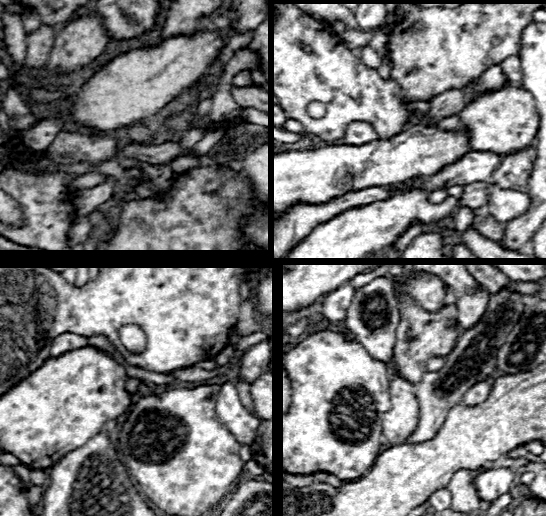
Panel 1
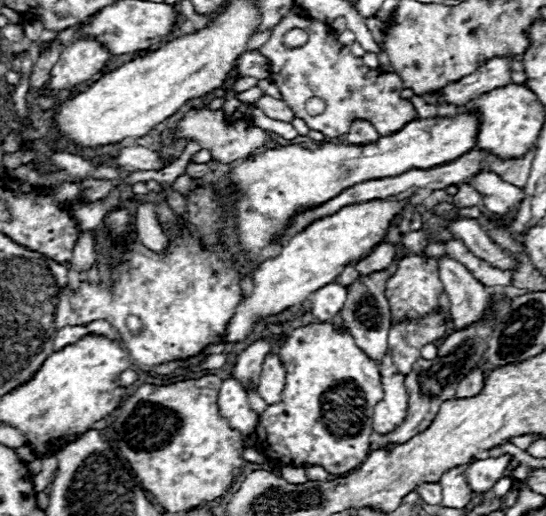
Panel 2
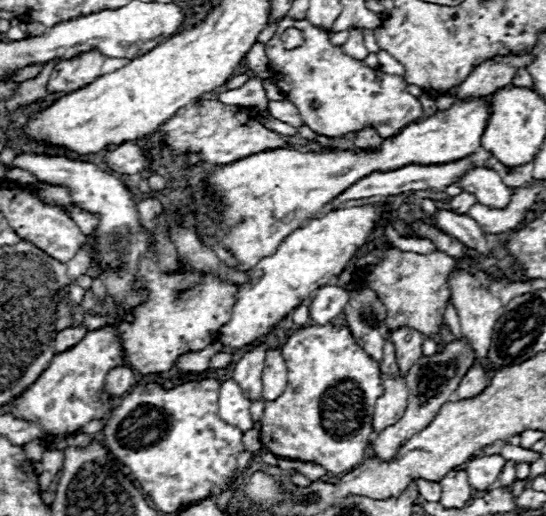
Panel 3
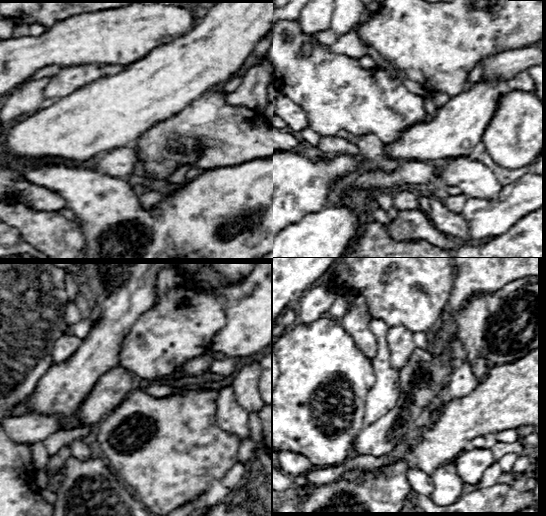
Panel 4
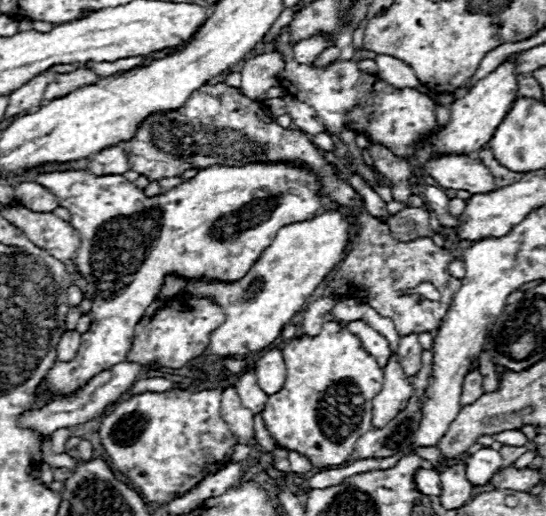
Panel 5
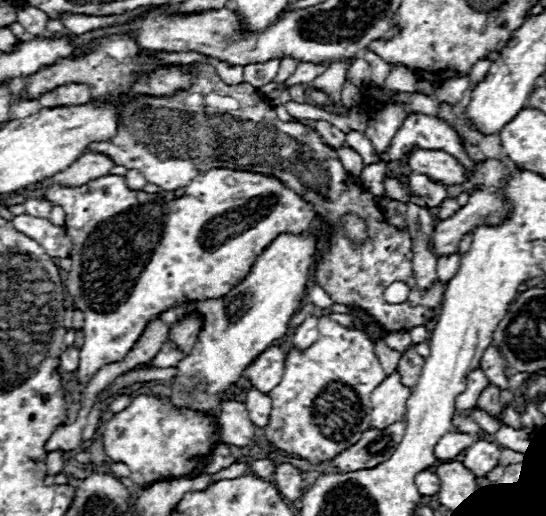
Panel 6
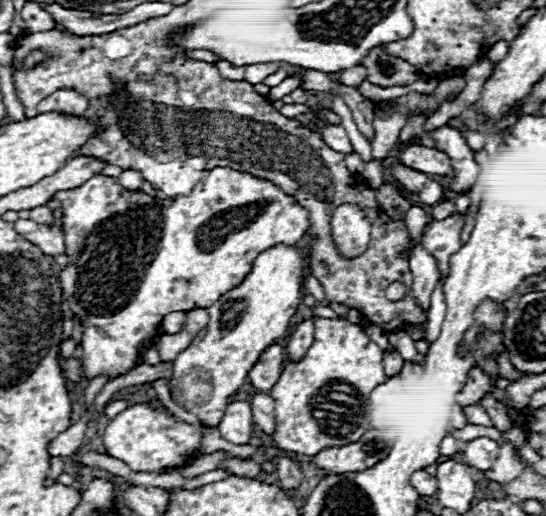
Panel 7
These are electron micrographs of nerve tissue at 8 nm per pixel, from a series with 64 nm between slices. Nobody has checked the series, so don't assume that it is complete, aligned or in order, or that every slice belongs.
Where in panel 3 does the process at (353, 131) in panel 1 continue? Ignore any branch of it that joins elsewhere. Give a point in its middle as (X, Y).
(368, 139)

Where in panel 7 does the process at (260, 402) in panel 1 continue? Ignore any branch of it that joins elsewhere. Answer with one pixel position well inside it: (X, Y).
(264, 375)

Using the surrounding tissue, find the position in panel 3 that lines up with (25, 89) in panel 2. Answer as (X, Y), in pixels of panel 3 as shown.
(25, 89)

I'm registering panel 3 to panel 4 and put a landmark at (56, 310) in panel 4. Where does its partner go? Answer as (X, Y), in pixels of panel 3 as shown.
(59, 305)

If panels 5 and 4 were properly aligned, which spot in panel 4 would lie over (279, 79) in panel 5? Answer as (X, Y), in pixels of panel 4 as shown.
(275, 78)

